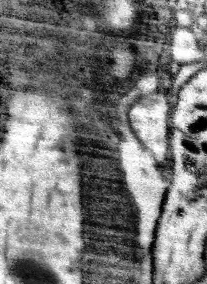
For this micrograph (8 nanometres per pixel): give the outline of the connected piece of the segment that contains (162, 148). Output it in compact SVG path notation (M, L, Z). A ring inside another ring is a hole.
M158 92L141 98L133 105L128 117L139 139L165 167L169 164L169 111L171 107L167 103L167 97Z

